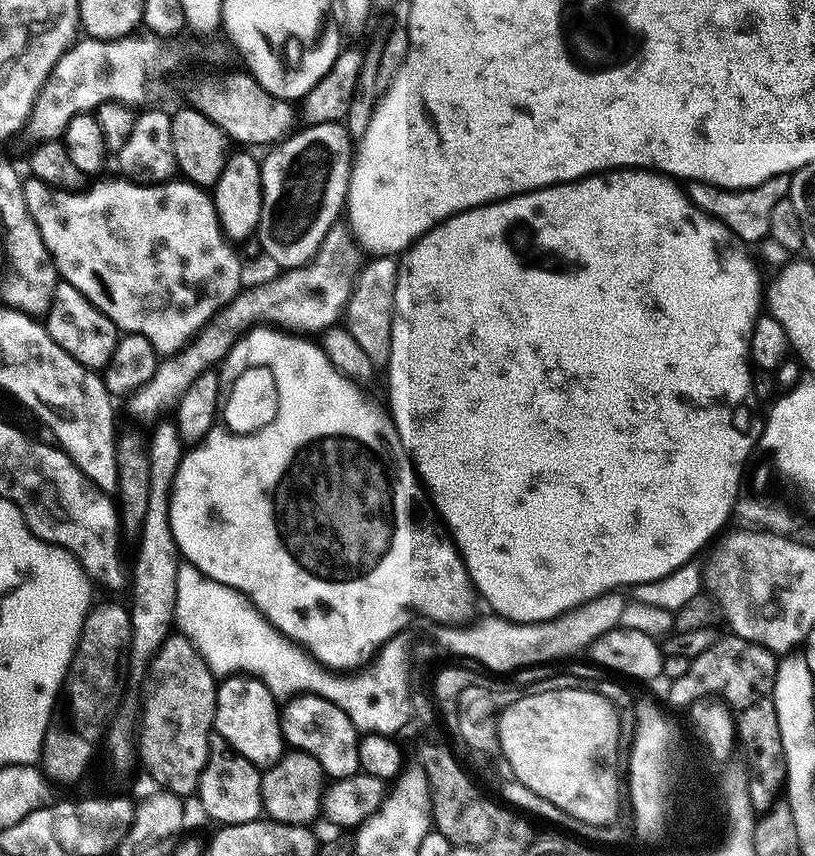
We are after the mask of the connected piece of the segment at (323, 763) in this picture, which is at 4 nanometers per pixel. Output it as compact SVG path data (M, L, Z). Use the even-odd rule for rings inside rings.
M311 694L293 696L283 705L280 725L284 731L285 741L293 749L304 751L312 758L316 758L325 777L341 780L360 772L358 729L352 725L351 718L333 700Z

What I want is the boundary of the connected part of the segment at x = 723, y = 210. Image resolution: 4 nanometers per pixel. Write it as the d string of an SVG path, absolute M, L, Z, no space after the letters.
M791 175L775 176L753 188L720 188L717 184L702 184L692 182L687 185L686 191L703 212L721 220L731 230L733 237L745 245L763 241L772 228L772 215L780 203L785 203L788 187L792 181Z

